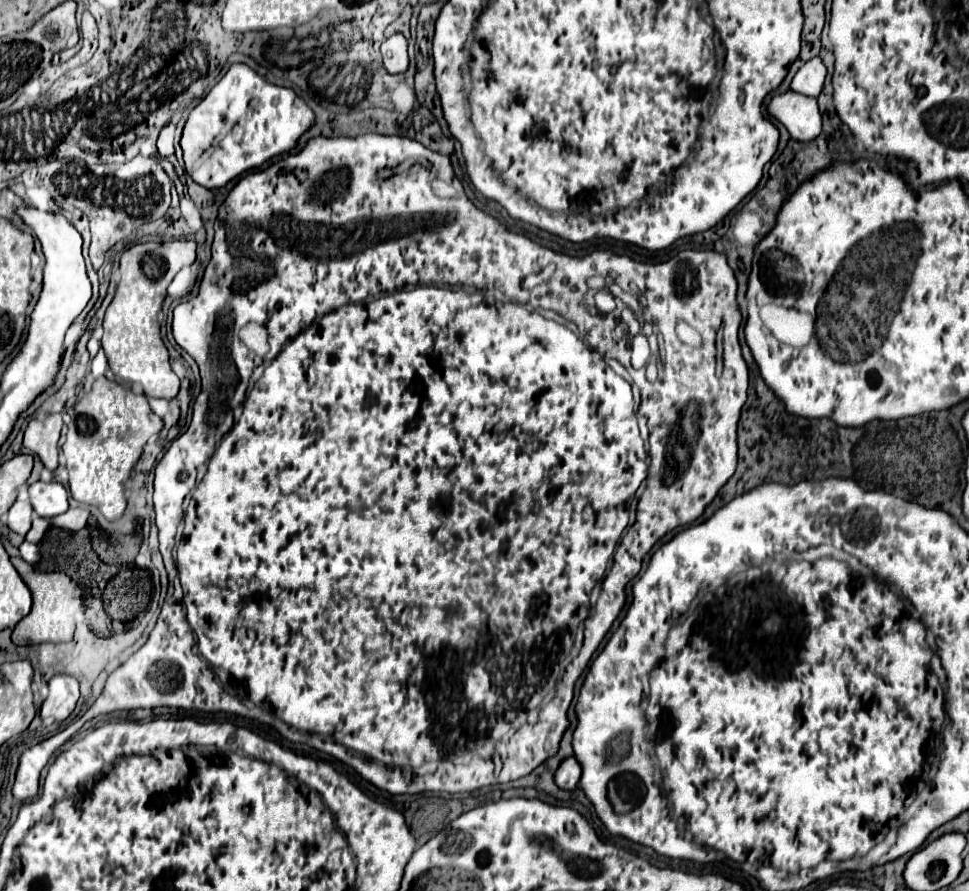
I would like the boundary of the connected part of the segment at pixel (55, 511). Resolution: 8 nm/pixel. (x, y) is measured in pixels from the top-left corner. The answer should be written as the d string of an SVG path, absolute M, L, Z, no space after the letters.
M37 481L29 487L31 505L39 517L57 517L69 509L67 491L61 483Z

